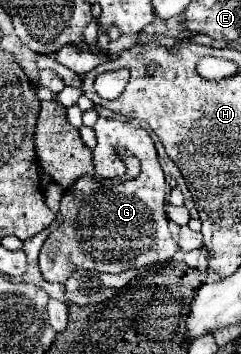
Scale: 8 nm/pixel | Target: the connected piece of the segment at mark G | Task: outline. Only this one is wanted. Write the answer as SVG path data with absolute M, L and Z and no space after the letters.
M104 117L96 121L94 131L97 145L92 154L100 177L124 175L126 167L114 155L114 149L118 148L126 148L134 153L140 159L142 169L136 179L126 183L106 185L96 181L94 177L80 177L70 189L66 189L60 203L60 213L70 213L72 217L66 219L56 231L52 231L40 251L40 271L44 279L52 283L64 283L66 277L70 277L74 265L86 265L104 273L122 273L170 261L178 249L176 241L170 235L168 217L164 213L164 173L158 163L150 135L130 121L116 121Z

